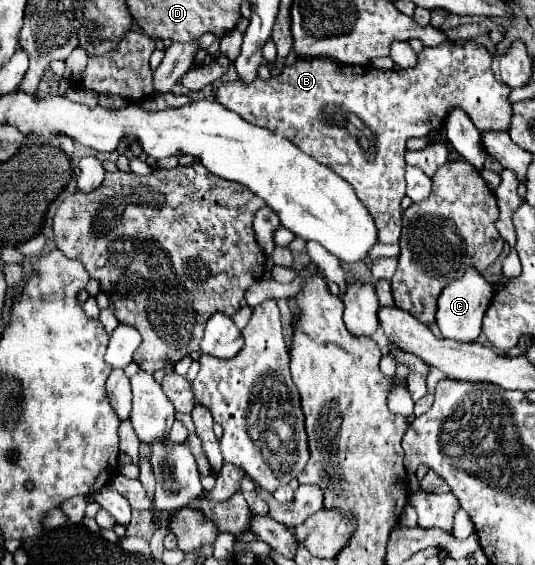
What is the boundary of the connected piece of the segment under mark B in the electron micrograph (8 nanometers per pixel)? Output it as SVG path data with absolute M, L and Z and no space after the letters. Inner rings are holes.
M443 41L441 45L437 47L423 47L423 51L419 53L419 63L417 67L413 69L393 69L393 71L381 71L381 69L375 69L375 67L345 67L341 63L333 63L331 59L297 59L293 65L287 65L283 69L283 73L279 77L271 77L271 79L255 79L253 83L243 83L243 81L233 81L233 83L225 83L219 87L219 91L215 93L215 101L223 103L227 109L235 111L237 115L241 115L245 121L253 123L253 125L259 125L259 127L265 127L273 133L281 133L285 139L289 139L293 145L297 145L303 153L311 155L313 159L317 159L319 163L323 163L325 167L337 171L339 177L343 177L347 183L353 185L357 197L361 199L361 203L367 207L367 211L371 213L373 221L375 221L375 227L377 227L377 241L379 243L399 243L399 237L401 237L401 199L405 197L406 182L405 182L405 152L407 139L411 137L423 137L423 135L429 135L433 129L437 129L443 119L447 117L449 109L451 107L461 107L463 111L469 113L471 121L475 123L475 127L485 133L485 131L507 131L509 129L509 123L511 123L511 103L509 103L509 87L501 81L497 81L491 73L491 55L489 51L483 47L483 45L477 45L473 41L463 41L463 43L455 43L455 41Z

